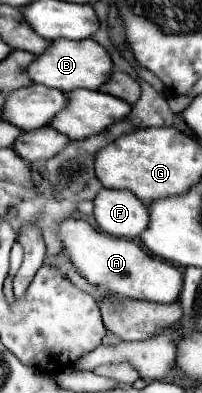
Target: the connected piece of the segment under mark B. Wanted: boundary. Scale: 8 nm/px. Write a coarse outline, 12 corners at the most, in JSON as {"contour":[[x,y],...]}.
{"contour":[[58,38],[28,66],[36,84],[98,90],[114,62],[96,40]]}

